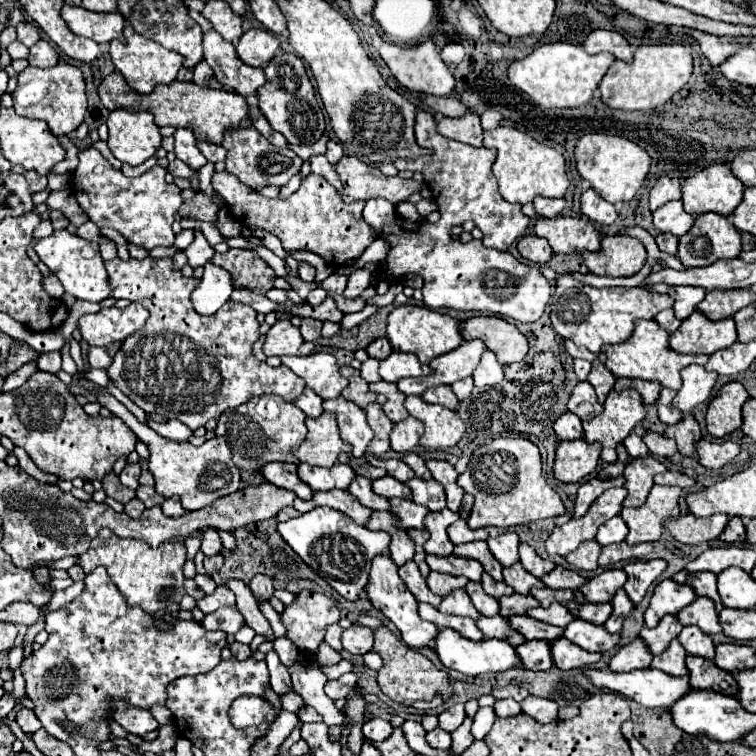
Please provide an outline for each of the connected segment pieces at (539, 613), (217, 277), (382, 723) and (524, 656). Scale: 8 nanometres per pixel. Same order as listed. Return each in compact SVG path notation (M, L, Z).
M552 603L550 607L536 607L526 611L528 617L534 617L538 621L550 623L550 625L558 625L558 627L566 627L568 623L572 623L576 617L562 605L562 603Z
M208 261L204 265L202 285L192 293L194 307L198 307L198 313L202 315L212 315L226 303L232 289L232 275L224 267L218 267L212 261Z
M374 717L362 725L362 733L370 741L384 741L392 735L392 725L382 717Z
M526 641L520 647L516 647L516 653L524 667L532 671L546 671L554 665L552 647L548 641Z

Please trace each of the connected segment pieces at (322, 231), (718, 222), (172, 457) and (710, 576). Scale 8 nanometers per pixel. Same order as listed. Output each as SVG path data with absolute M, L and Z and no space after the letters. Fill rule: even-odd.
M226 171L214 173L212 177L214 191L224 199L228 213L240 225L260 227L272 235L276 235L286 251L308 249L324 257L330 265L344 265L352 259L358 259L364 249L376 239L374 231L362 221L364 201L344 203L340 193L322 177L310 173L300 189L286 199L266 199L248 185L244 185L236 175Z
M706 213L706 215L696 217L694 227L686 235L680 237L680 243L678 243L678 237L666 235L666 233L660 233L656 237L656 243L658 243L660 251L666 251L670 255L678 253L680 261L686 263L686 267L706 267L706 265L712 265L722 259L738 257L742 251L742 241L740 241L738 229L734 227L734 223L730 223L730 219L726 215L718 215L718 213Z
M102 389L96 395L98 403L102 403L110 413L114 415L124 415L126 425L134 431L138 439L142 439L148 445L150 459L148 459L148 469L156 479L156 491L164 497L178 497L182 507L188 511L196 511L200 507L208 507L220 497L226 497L234 491L240 489L240 469L232 463L230 449L226 445L224 437L214 437L210 441L204 441L200 447L192 443L176 443L170 441L156 431L152 431L148 425L140 423L120 401L116 401L106 389Z
M684 569L684 571L676 573L672 579L678 581L678 583L690 585L698 595L710 597L710 599L716 603L716 611L718 611L718 613L724 609L724 605L722 605L722 601L720 601L720 595L718 595L718 589L716 589L716 575L714 575L714 573L702 571L702 573L698 573L698 575L690 575L690 573Z

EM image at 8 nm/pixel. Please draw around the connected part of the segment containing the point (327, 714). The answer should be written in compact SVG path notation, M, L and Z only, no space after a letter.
M294 663L292 667L288 667L288 671L292 677L292 689L304 699L304 705L314 707L328 725L344 723L344 715L336 709L334 701L324 693L328 677L318 667L304 667L302 663Z

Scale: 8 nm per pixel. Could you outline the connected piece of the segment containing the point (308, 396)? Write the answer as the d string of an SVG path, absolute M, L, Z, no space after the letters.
M310 387L304 389L304 393L294 401L294 405L300 407L308 417L320 417L322 415L322 399Z

